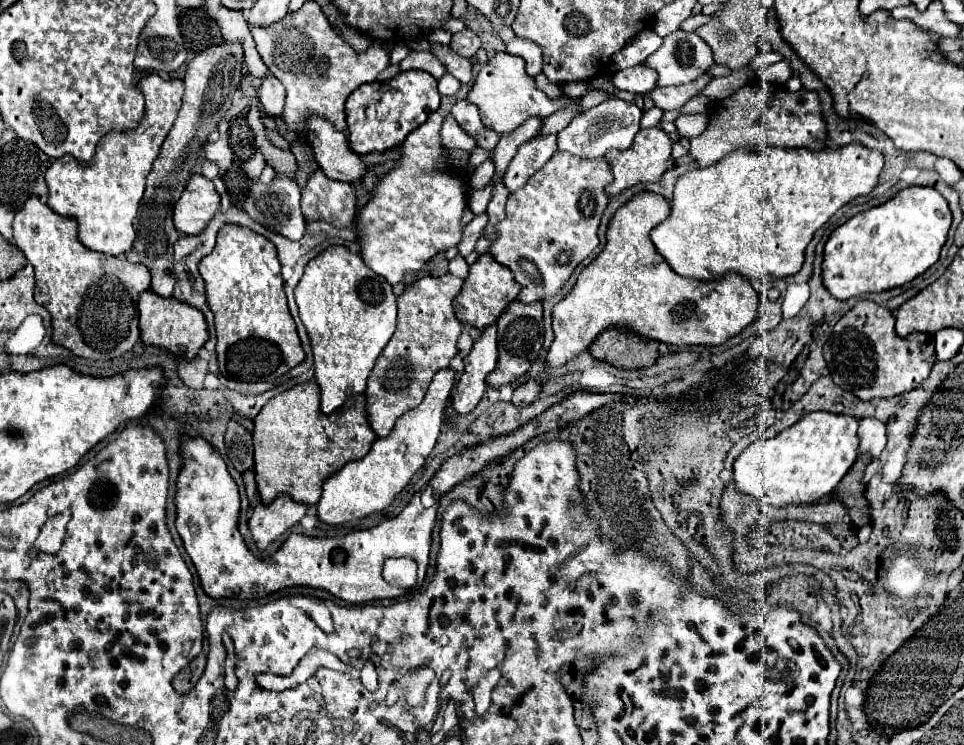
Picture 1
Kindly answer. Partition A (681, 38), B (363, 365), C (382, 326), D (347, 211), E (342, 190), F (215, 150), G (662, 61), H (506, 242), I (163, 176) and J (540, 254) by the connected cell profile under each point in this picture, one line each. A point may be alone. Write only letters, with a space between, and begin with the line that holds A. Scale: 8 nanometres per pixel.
A G
B C
D E
F
H J
I

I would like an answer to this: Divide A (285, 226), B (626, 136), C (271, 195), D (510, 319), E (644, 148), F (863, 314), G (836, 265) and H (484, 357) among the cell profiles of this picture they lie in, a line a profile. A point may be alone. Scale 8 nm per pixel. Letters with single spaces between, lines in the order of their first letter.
A C
B
D
E
F
G
H

